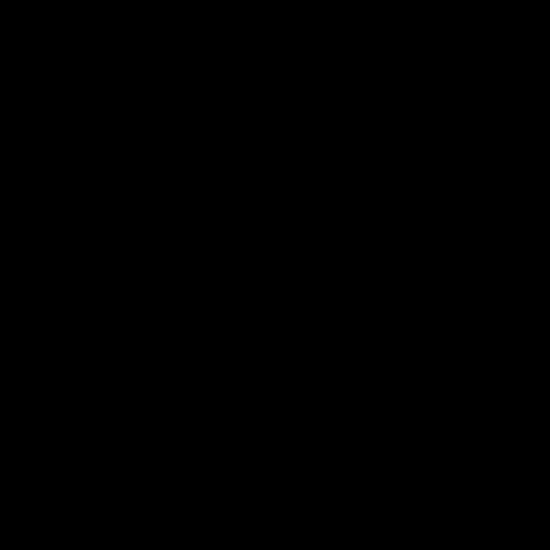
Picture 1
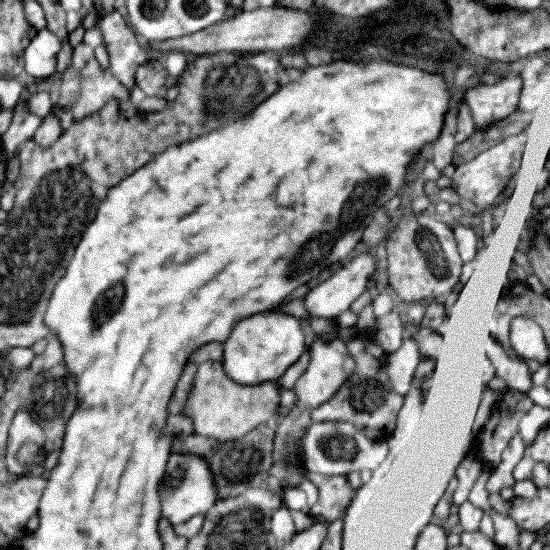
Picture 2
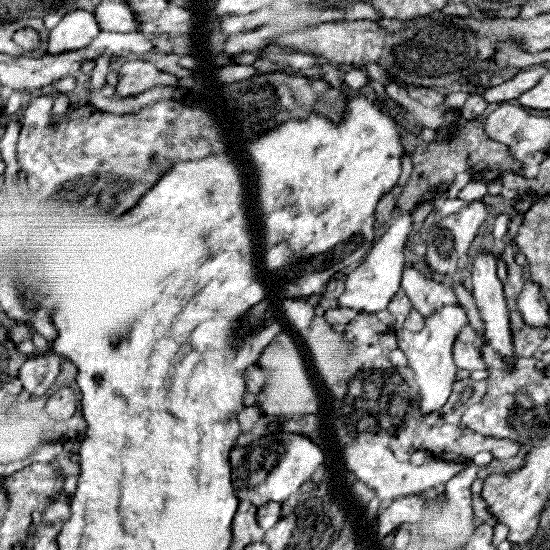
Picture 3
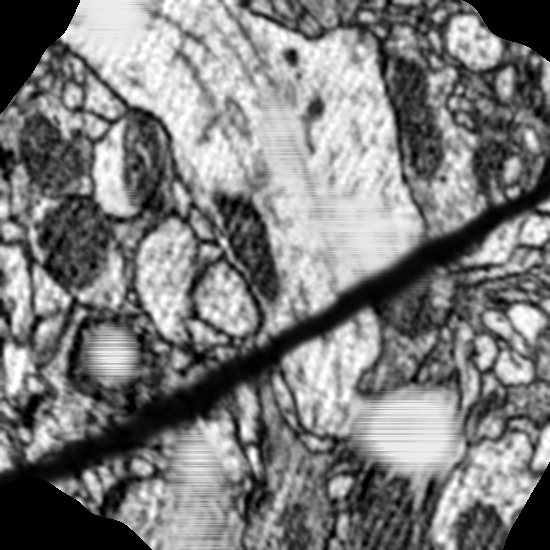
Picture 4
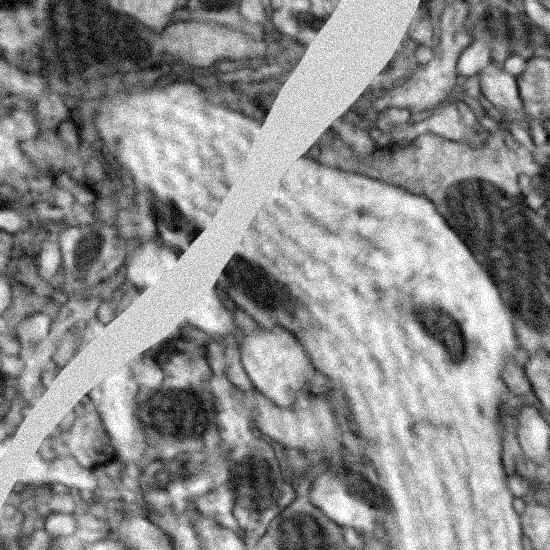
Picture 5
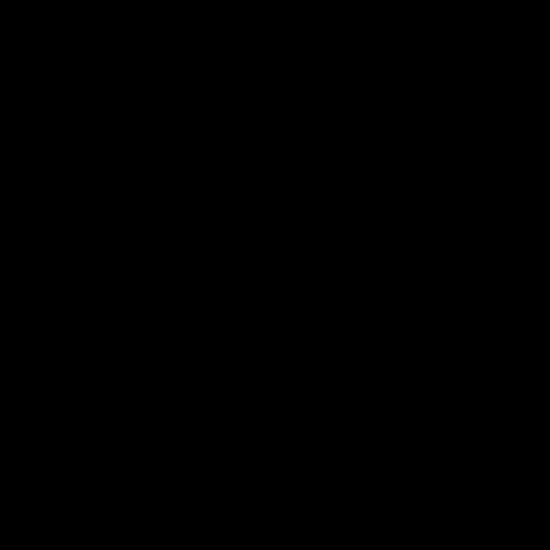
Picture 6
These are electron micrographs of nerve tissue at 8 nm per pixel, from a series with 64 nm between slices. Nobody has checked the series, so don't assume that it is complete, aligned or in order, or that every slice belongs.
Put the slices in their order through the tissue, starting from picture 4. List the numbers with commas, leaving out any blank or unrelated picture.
4, 3, 5, 2

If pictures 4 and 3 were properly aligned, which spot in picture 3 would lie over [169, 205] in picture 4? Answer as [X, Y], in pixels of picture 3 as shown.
[268, 412]

